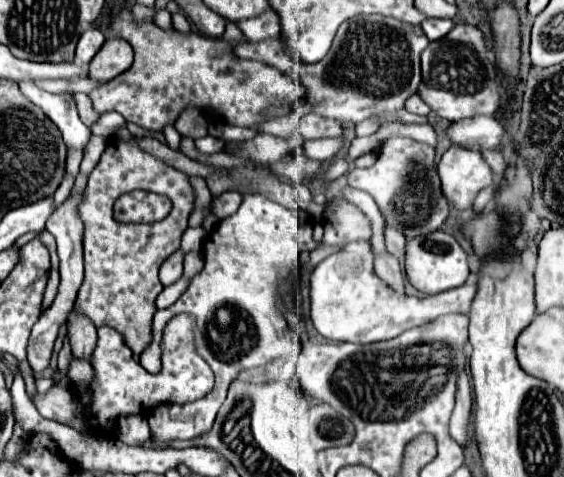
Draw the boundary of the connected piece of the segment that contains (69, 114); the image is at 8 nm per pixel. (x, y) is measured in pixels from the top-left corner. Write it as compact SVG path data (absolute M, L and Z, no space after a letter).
M20 84L20 92L38 106L62 132L64 144L68 148L86 150L86 144L90 142L90 128L78 118L76 104L72 102L72 94L50 94L36 84Z

